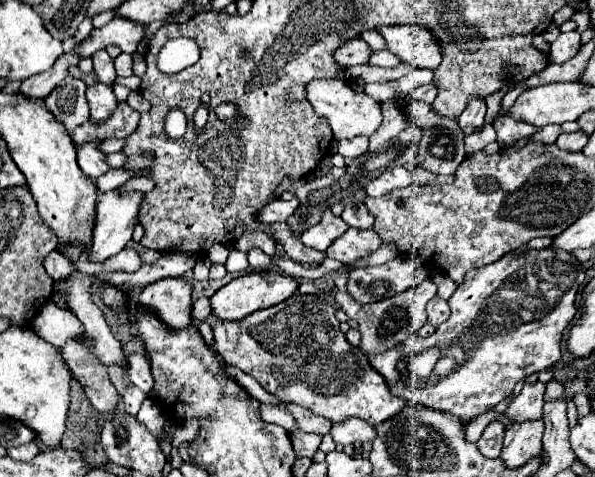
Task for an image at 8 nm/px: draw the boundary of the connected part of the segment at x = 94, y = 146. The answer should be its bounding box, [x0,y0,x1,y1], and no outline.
[77,140,109,180]

